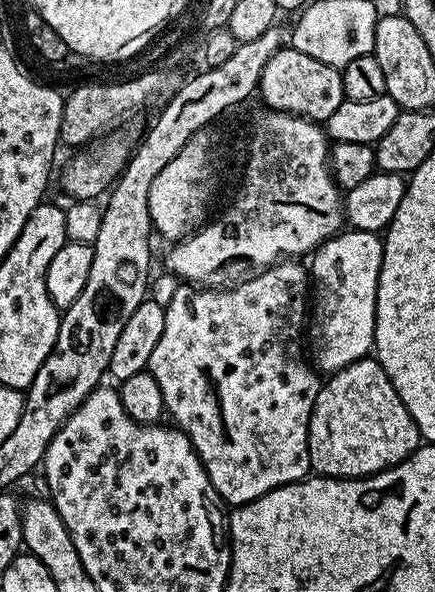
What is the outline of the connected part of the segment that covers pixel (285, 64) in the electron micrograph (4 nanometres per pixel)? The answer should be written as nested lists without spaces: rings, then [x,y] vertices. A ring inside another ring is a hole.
[[[291,45],[282,46],[271,57],[271,61],[263,65],[260,95],[266,108],[288,111],[291,115],[304,115],[314,121],[329,119],[331,113],[335,113],[335,109],[339,109],[339,105],[346,100],[340,70],[315,61],[315,57],[307,57],[307,53],[299,53]]]

